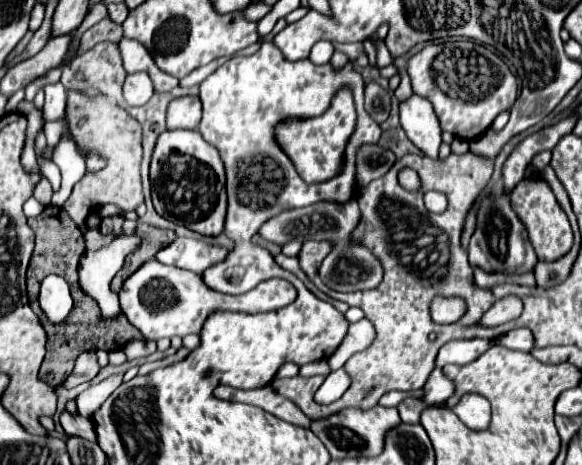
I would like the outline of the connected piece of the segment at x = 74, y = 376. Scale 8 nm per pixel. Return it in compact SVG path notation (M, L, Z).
M83 352L77 358L77 364L75 364L75 370L71 372L71 378L67 378L67 382L63 384L63 387L70 389L79 386L83 382L93 380L97 374L99 374L99 364L93 358L93 352Z

